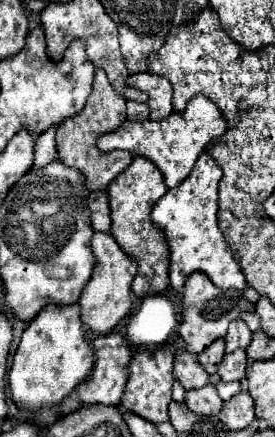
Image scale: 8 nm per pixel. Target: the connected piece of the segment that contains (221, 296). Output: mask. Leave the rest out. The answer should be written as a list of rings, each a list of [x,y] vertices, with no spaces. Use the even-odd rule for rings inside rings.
[[[193,272],[187,278],[181,302],[183,302],[183,312],[181,312],[179,334],[185,340],[185,348],[195,354],[199,354],[203,348],[207,348],[217,338],[223,338],[227,334],[229,322],[237,320],[241,312],[253,312],[253,302],[245,300],[243,292],[221,290],[215,284],[211,284],[211,280],[201,272]]]

